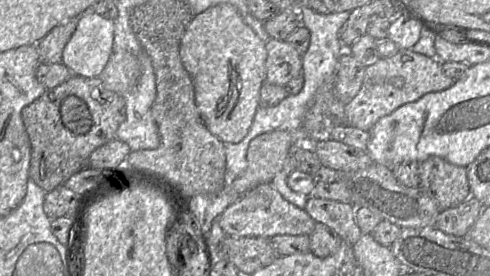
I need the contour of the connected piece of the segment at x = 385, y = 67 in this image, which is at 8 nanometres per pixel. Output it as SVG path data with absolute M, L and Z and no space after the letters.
M400 49L393 56L380 58L373 65L365 67L359 92L344 103L345 124L369 132L380 118L402 105L414 102L427 93L443 91L454 82L443 73L437 58L415 53L411 49Z

